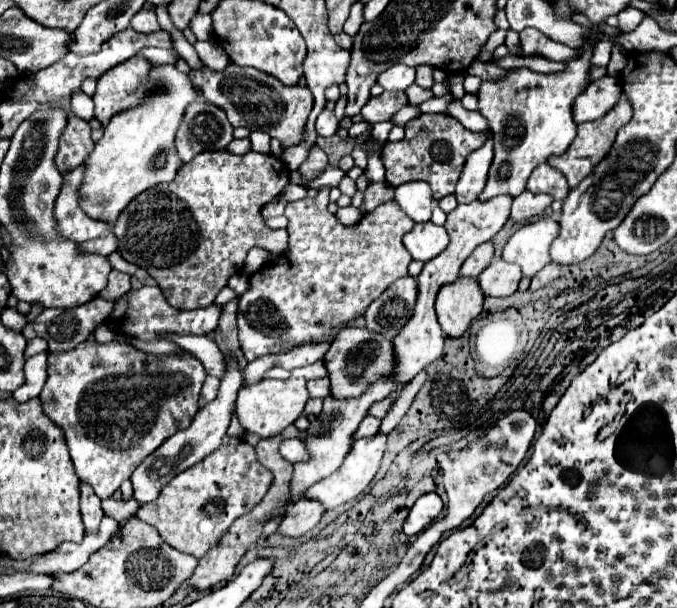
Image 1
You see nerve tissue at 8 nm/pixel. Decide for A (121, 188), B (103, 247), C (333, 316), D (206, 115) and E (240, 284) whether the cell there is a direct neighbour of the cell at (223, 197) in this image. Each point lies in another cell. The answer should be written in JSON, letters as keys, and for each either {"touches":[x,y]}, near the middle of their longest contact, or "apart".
{"A":{"touches":[147,190]},"B":{"touches":[116,238]},"C":{"touches":[288,240]},"D":{"touches":[204,151]},"E":{"touches":[232,275]}}

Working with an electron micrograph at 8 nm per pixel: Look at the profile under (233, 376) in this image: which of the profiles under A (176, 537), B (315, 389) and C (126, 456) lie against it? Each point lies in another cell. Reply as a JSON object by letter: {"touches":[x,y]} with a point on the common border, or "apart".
{"A":{"touches":[183,471]},"B":"apart","C":{"touches":[164,441]}}

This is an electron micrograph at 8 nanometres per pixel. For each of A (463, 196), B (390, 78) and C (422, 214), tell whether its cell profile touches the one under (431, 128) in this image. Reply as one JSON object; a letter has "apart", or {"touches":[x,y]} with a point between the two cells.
{"A":{"touches":[465,162]},"B":"apart","C":{"touches":[419,180]}}

